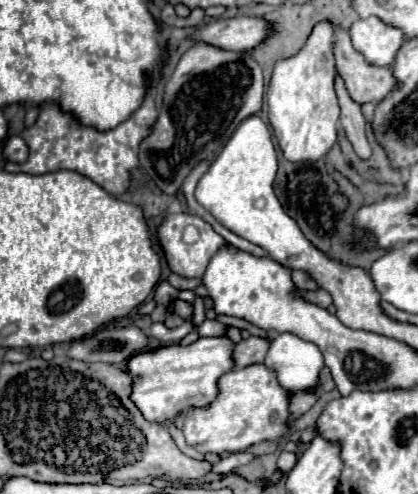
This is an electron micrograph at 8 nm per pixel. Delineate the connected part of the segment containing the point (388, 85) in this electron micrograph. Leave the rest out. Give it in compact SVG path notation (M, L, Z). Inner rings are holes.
M342 27L336 29L334 57L336 69L356 103L378 103L398 85L390 67L374 67L364 61L364 57L352 47L348 31Z

